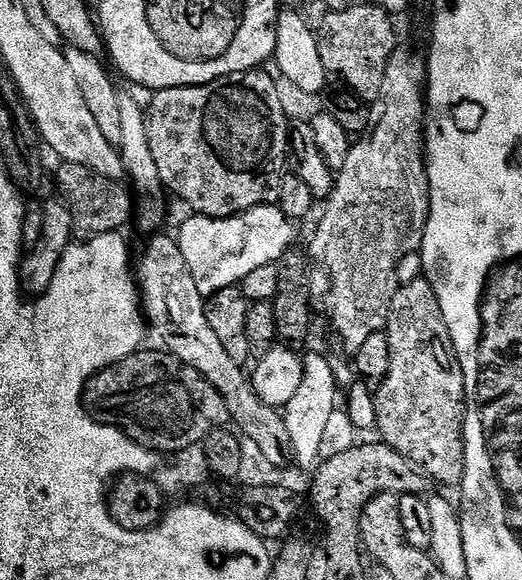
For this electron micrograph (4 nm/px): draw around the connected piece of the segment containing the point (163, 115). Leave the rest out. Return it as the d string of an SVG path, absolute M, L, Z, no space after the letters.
M265 69L244 71L241 74L229 75L226 78L216 79L203 86L172 87L154 92L151 103L146 106L145 124L147 125L148 145L155 165L159 168L159 177L162 186L185 201L192 212L209 216L212 219L226 219L239 212L249 211L259 206L270 206L277 203L278 193L281 192L281 181L284 178L289 161L291 121L288 121L281 93L274 79L265 72Z

